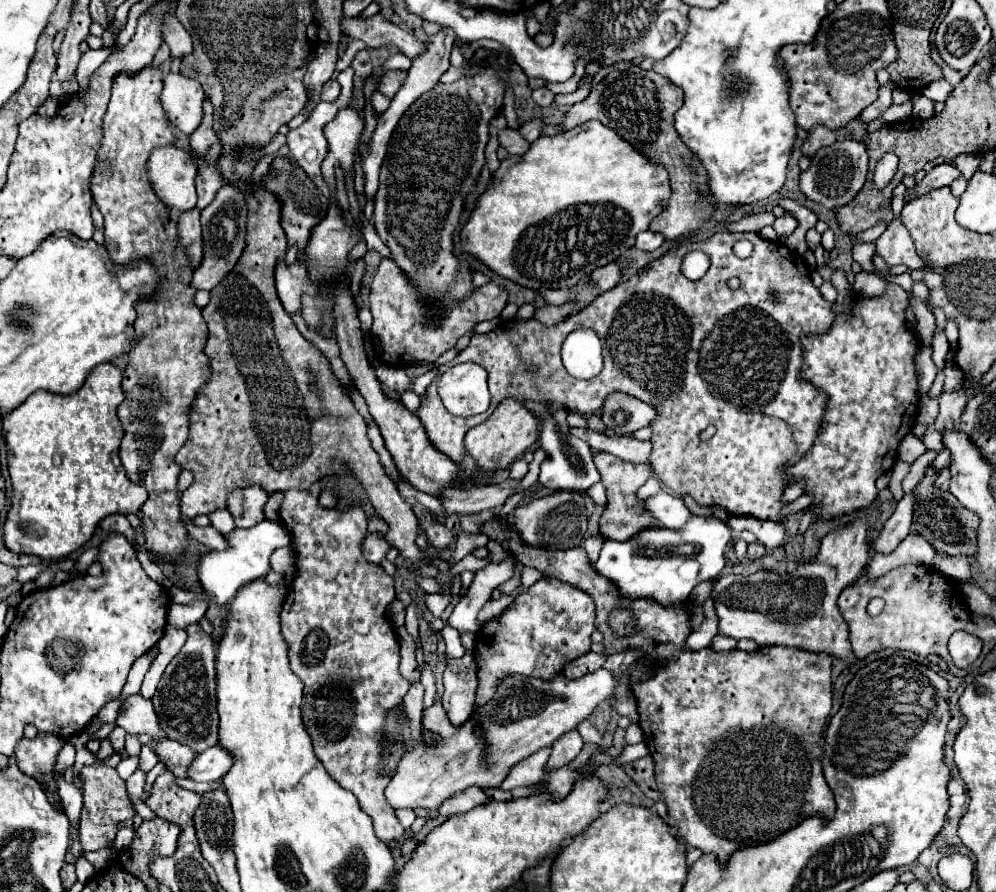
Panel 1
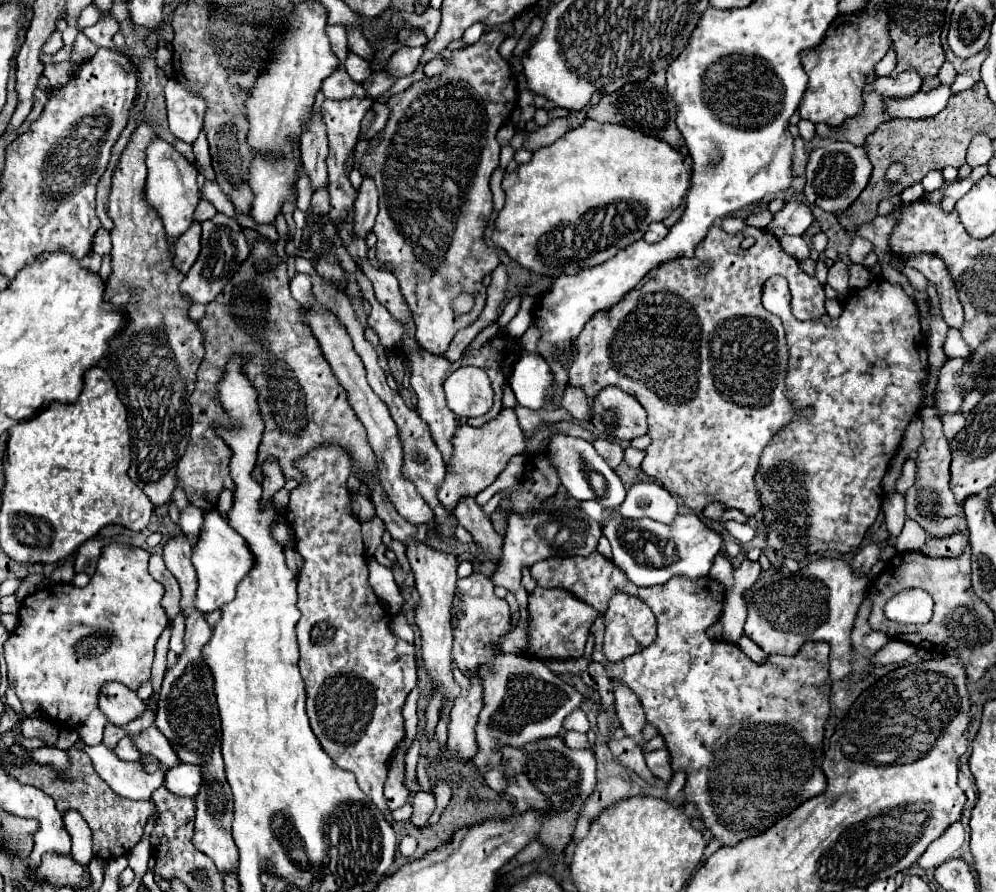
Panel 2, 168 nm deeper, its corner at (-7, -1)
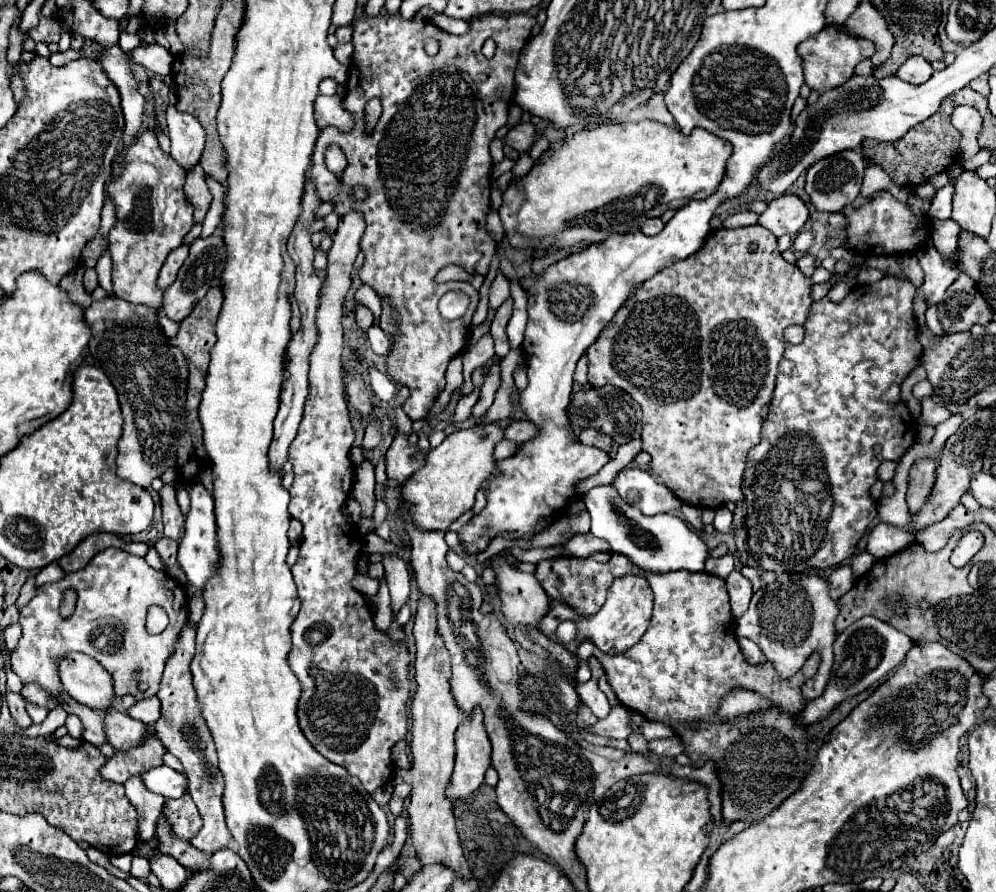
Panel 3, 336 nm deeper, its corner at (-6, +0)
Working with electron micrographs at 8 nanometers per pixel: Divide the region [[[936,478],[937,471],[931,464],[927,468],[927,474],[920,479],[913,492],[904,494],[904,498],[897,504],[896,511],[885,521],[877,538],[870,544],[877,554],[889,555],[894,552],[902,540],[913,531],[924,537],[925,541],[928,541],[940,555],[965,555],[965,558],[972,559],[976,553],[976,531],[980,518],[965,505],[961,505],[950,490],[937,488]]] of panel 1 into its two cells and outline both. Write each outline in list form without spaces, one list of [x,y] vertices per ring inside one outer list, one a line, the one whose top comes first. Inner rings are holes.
[[[933,464],[928,466],[927,474],[920,479],[913,489],[916,495],[915,514],[912,531],[924,537],[929,545],[940,555],[965,555],[972,559],[976,553],[976,531],[980,518],[950,493],[950,490],[940,490],[935,486],[937,471]]]
[[[913,492],[905,493],[904,498],[898,502],[896,511],[885,521],[877,538],[870,544],[877,554],[889,555],[894,552],[902,540],[912,532],[915,503],[916,495]]]

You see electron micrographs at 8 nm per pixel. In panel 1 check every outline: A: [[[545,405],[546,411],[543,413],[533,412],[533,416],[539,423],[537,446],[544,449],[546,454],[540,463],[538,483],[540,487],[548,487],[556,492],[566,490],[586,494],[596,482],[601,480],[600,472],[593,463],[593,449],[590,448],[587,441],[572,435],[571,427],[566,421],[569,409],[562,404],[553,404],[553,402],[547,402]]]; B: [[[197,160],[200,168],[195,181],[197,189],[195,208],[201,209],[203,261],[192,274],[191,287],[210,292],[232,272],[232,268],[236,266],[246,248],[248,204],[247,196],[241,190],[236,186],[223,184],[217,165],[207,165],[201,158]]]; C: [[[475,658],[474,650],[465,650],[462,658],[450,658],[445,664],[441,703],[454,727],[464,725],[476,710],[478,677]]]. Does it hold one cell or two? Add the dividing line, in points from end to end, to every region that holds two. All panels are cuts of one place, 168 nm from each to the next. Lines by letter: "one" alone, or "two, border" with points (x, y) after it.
A: one
B: two, border (222, 183), (211, 201), (201, 210)
C: one

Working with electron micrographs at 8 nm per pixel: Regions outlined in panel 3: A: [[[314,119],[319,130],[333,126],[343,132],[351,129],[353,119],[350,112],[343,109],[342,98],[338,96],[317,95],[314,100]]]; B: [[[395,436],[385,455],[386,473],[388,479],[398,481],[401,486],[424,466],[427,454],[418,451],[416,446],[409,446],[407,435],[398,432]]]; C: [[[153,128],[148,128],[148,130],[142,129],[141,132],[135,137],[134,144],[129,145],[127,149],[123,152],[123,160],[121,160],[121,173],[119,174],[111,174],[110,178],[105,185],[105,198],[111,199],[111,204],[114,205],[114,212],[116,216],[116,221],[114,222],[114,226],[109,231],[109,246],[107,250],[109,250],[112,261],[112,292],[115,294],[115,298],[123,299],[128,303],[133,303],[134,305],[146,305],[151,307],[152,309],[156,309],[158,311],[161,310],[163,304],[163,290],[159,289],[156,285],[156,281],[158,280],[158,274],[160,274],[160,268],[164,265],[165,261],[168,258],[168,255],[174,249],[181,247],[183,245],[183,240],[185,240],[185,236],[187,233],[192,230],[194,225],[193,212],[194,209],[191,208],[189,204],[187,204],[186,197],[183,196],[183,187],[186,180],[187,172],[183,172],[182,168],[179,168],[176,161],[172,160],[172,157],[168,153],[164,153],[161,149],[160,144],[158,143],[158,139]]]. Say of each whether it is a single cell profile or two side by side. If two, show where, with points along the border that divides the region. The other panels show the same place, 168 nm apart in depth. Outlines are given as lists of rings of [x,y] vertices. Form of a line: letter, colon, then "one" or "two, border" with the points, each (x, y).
A: one
B: one
C: one

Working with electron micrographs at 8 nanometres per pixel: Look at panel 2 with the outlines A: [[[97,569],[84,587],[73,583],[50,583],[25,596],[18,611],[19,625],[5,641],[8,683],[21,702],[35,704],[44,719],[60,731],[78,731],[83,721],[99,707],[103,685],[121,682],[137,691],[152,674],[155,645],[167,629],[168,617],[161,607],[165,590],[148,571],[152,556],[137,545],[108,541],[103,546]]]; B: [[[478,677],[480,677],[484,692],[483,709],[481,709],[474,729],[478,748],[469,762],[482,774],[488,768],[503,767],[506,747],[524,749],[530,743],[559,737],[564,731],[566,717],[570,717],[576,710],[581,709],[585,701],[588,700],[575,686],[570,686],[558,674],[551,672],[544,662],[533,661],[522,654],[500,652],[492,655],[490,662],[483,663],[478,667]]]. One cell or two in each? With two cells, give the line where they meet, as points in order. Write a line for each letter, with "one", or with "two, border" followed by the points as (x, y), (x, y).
A: one
B: one

